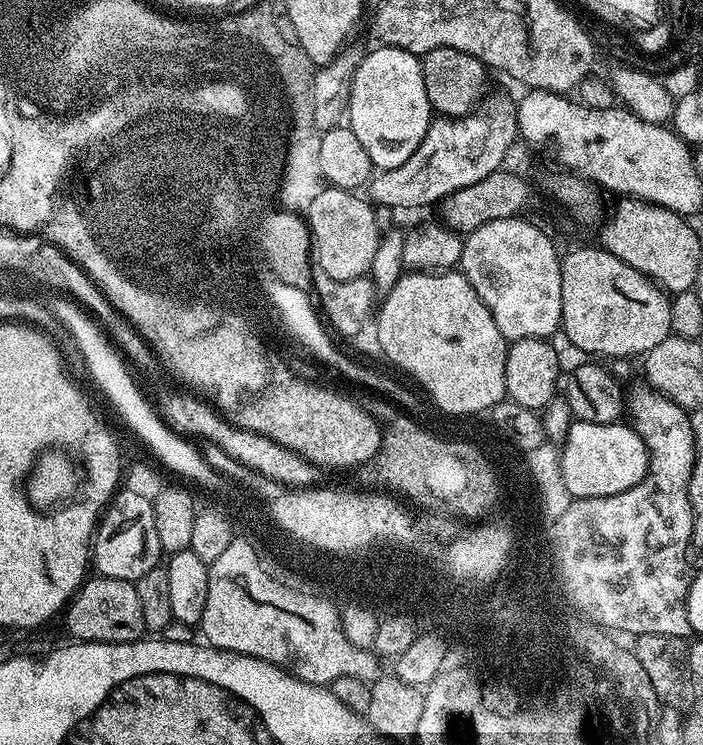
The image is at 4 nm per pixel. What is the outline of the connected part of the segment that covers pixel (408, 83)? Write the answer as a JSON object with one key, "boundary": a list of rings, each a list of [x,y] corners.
{"boundary":[[[376,46],[357,66],[352,80],[346,115],[347,127],[358,134],[377,169],[397,168],[418,150],[434,119],[432,104],[426,98],[422,60],[401,48]]]}

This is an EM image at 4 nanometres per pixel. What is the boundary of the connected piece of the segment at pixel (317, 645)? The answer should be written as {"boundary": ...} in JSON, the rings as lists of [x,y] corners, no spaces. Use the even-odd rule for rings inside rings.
{"boundary":[[[232,544],[232,548],[228,548],[228,552],[224,552],[224,556],[220,556],[220,559],[217,561],[215,560],[208,570],[210,590],[206,594],[206,610],[202,610],[202,618],[198,625],[199,631],[204,631],[205,638],[203,637],[203,639],[213,648],[221,648],[227,652],[241,652],[244,656],[253,656],[259,660],[265,660],[271,664],[276,664],[286,672],[291,672],[293,676],[297,676],[300,680],[321,686],[330,686],[334,682],[334,678],[339,676],[357,676],[363,680],[371,681],[381,671],[381,669],[379,670],[379,662],[381,663],[381,661],[378,659],[375,651],[359,648],[354,642],[350,642],[350,638],[344,633],[344,627],[340,621],[341,609],[339,607],[335,608],[337,605],[331,599],[316,597],[304,590],[301,590],[302,592],[295,592],[292,588],[283,588],[276,580],[279,579],[273,573],[256,568],[256,560],[252,560],[252,552],[248,552],[245,544]]]}

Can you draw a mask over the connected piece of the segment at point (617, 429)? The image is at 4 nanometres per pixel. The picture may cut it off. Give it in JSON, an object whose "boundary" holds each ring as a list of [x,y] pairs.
{"boundary":[[[573,419],[568,431],[568,446],[564,449],[565,456],[562,457],[562,470],[568,476],[568,482],[562,486],[566,493],[573,488],[572,494],[575,499],[582,498],[602,498],[603,496],[613,496],[622,494],[642,482],[648,475],[648,451],[640,436],[627,423],[617,422],[614,424],[595,424],[585,420]]]}

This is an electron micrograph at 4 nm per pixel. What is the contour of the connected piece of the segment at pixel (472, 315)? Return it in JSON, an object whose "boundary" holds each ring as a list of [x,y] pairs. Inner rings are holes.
{"boundary":[[[412,270],[401,275],[394,290],[388,292],[379,305],[375,339],[383,340],[388,355],[419,376],[431,388],[436,400],[453,412],[465,412],[490,404],[500,396],[501,385],[506,382],[509,341],[498,330],[490,310],[482,298],[478,298],[474,286],[470,286],[459,270],[440,270],[435,274]]]}

